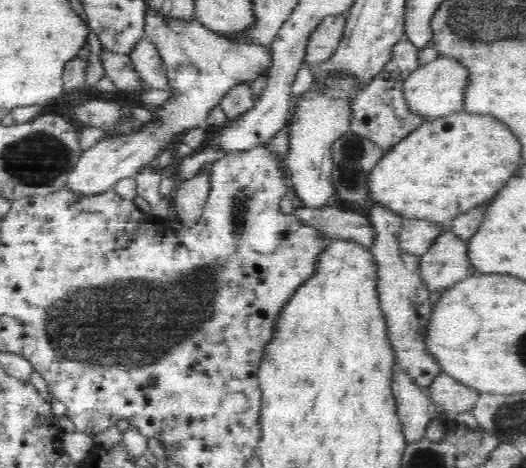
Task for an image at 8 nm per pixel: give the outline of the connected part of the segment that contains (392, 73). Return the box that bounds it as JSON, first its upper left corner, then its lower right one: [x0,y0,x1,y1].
[348,36,426,154]

